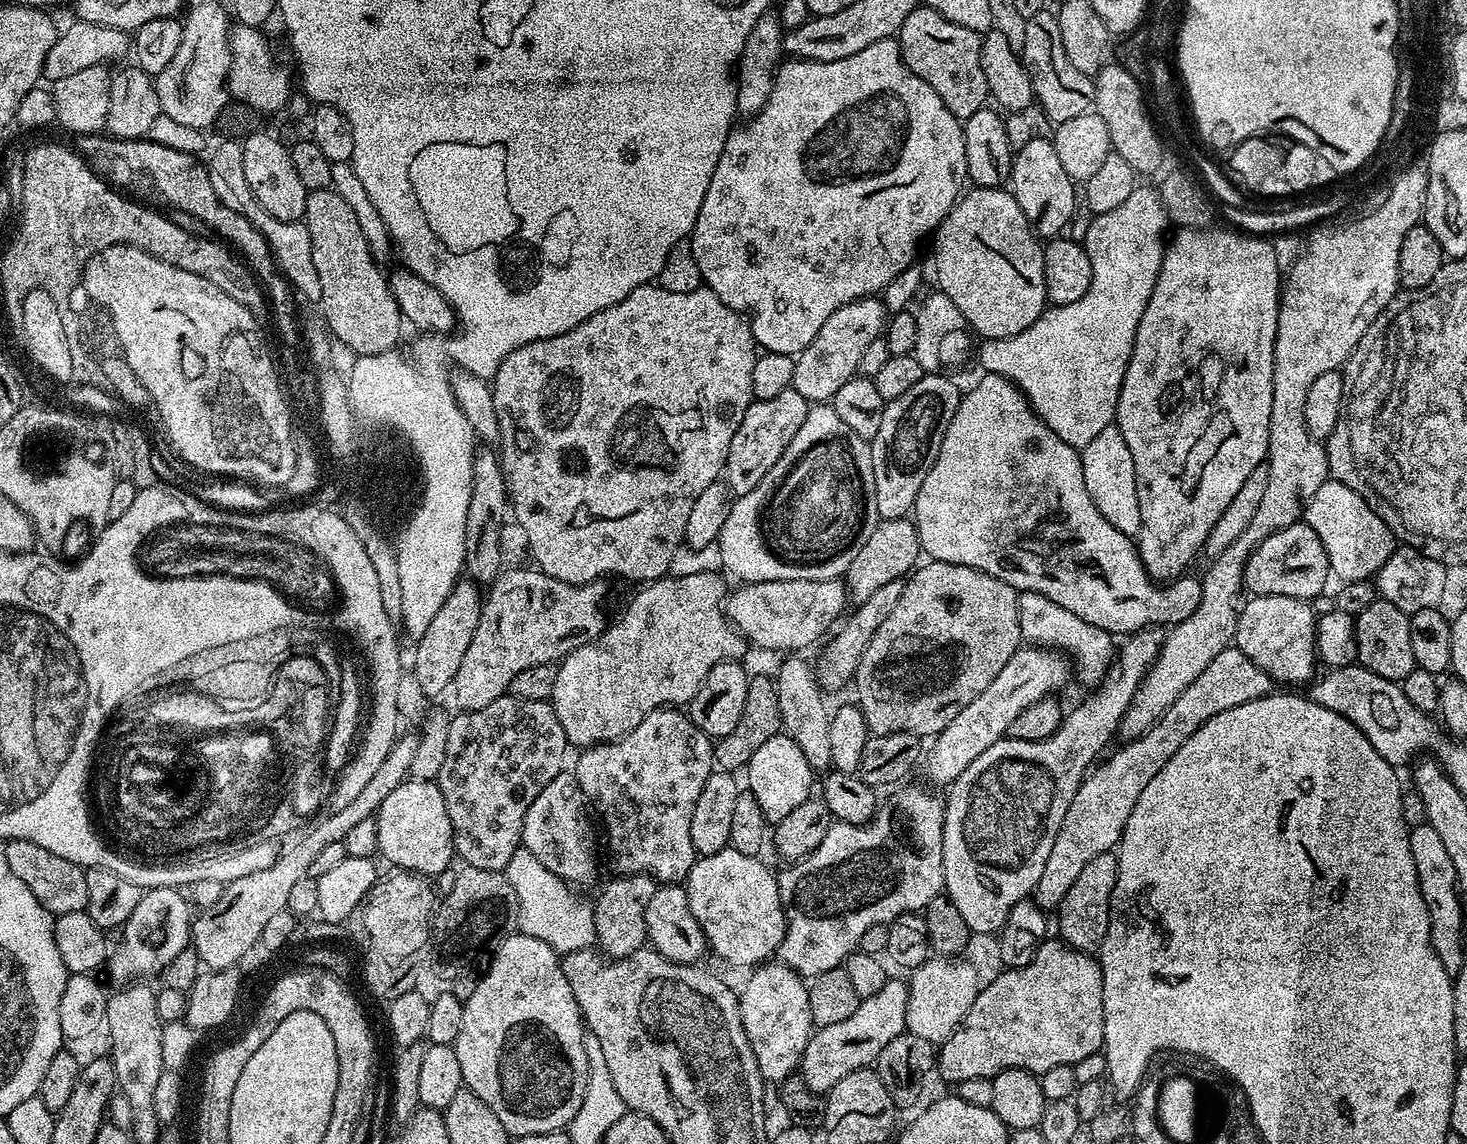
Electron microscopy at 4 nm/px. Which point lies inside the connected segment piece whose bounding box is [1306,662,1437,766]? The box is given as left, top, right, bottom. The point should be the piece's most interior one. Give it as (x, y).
(1379, 707)

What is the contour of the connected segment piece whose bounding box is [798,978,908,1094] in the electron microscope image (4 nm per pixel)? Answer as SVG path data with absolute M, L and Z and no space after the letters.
M889 978L878 994L860 1001L858 1010L854 1010L850 1018L834 1026L816 1028L808 1037L808 1045L798 1069L804 1085L815 1092L827 1094L838 1082L842 1082L842 1078L846 1078L846 1074L854 1074L854 1070L875 1065L886 1042L898 1038L906 1030L907 1001L907 983L903 979Z

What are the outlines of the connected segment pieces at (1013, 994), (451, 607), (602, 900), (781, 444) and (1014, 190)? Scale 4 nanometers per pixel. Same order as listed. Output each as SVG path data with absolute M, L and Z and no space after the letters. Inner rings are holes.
M1048 938L1038 946L1034 958L1026 966L1004 968L989 984L987 981L981 987L964 1021L939 1045L934 1068L945 1083L957 1086L968 1079L991 1078L1011 1068L1039 1074L1050 1070L1050 1066L1074 1065L1103 1047L1104 999L1099 959L1071 948L1059 938Z
M457 580L446 602L442 602L438 614L434 614L430 626L426 626L426 634L415 641L416 657L412 660L412 672L416 675L416 684L422 695L440 696L451 689L458 666L462 666L462 657L474 638L474 630L478 630L481 603L482 592L475 580Z
M622 874L609 882L592 904L592 917L596 927L596 944L605 957L621 960L638 949L645 947L648 939L646 930L646 906L656 893L658 884L651 876Z
M787 388L775 398L765 400L753 399L752 405L742 418L742 426L738 426L738 434L734 434L734 442L730 442L728 461L724 464L723 479L733 497L745 496L770 474L770 466L782 458L782 450L790 446L790 438L798 434L802 422L806 422L810 402L798 394L798 390Z
M1035 135L1030 142L1026 142L1026 146L1015 149L1012 157L1010 191L1018 202L1018 206L1022 206L1022 214L1026 214L1028 226L1037 237L1059 237L1077 215L1077 185L1062 167L1062 162L1054 150L1051 139Z

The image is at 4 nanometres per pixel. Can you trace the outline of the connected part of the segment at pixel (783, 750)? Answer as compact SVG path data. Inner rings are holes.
M778 735L770 738L770 742L764 743L754 758L750 758L746 769L748 775L747 791L758 798L758 806L762 809L762 814L768 819L769 825L776 825L786 814L798 810L802 802L806 802L814 792L814 773L810 762L806 762L806 757L802 755L802 750L798 750L798 742L794 742L786 735Z

